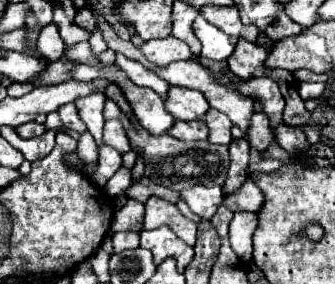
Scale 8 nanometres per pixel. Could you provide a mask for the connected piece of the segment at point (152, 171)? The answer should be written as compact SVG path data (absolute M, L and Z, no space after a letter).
M107 99L105 101L105 109L103 109L103 117L105 121L109 119L119 119L127 131L131 149L143 159L145 163L145 177L149 177L153 183L169 187L173 191L183 191L187 187L193 187L195 183L201 185L223 185L225 177L227 177L227 169L229 169L229 153L225 145L213 145L207 141L179 141L167 133L155 137L151 133L147 133L137 119L129 119L119 105Z

